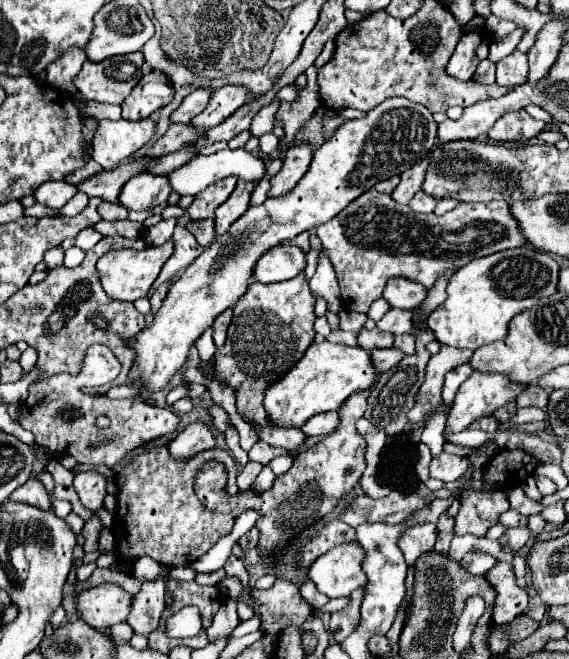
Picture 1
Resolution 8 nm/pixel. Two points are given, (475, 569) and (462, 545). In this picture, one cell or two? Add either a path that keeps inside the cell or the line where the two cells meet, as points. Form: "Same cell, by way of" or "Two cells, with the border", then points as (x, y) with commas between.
Two cells, with the border (460, 562), (466, 555), (468, 555), (468, 553), (470, 553), (470, 551), (480, 551), (481, 553), (492, 555), (492, 557), (494, 557), (497, 560)

